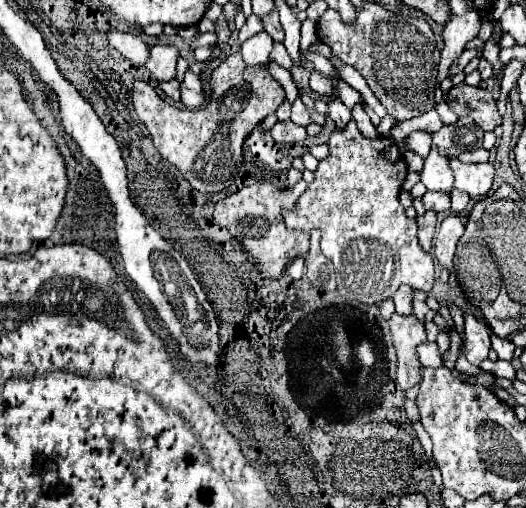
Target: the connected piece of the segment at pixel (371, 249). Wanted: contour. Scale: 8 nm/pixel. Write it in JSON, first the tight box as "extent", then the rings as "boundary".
{"extent":[283,120,433,304],"boundary":[[[351,120],[347,124],[345,130],[335,130],[331,134],[331,140],[329,140],[329,158],[321,160],[317,170],[315,170],[315,180],[313,184],[307,186],[307,190],[301,194],[301,198],[297,200],[297,206],[291,208],[291,210],[283,210],[283,220],[285,220],[285,226],[289,230],[301,230],[301,232],[309,232],[313,228],[321,230],[321,250],[323,254],[333,262],[335,266],[335,272],[337,272],[337,292],[349,300],[355,300],[355,302],[361,302],[361,304],[379,304],[379,302],[385,302],[387,298],[393,296],[393,292],[401,286],[401,284],[409,284],[413,288],[419,288],[421,292],[429,292],[433,288],[433,256],[427,252],[423,252],[423,248],[419,246],[417,242],[417,224],[415,220],[409,220],[405,216],[405,208],[399,204],[399,190],[401,190],[401,184],[407,176],[407,164],[399,152],[399,148],[393,144],[391,138],[379,138],[379,140],[367,140],[361,136],[361,132],[357,130],[355,122]]]}

